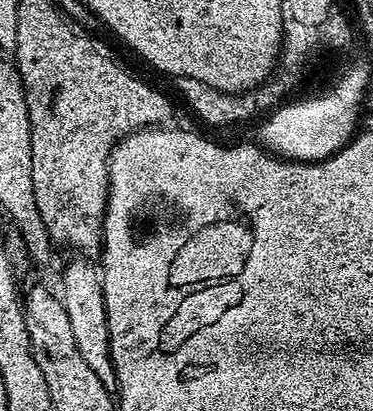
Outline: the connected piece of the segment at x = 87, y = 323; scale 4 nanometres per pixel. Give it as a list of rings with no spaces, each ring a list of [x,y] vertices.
[[[80,255],[73,257],[74,259],[70,260],[62,271],[60,298],[68,314],[76,346],[82,358],[92,373],[98,376],[105,391],[115,394],[118,390],[118,378],[115,375],[115,367],[111,363],[110,334],[108,333],[101,276],[97,268],[89,264],[91,262],[87,258]]]

